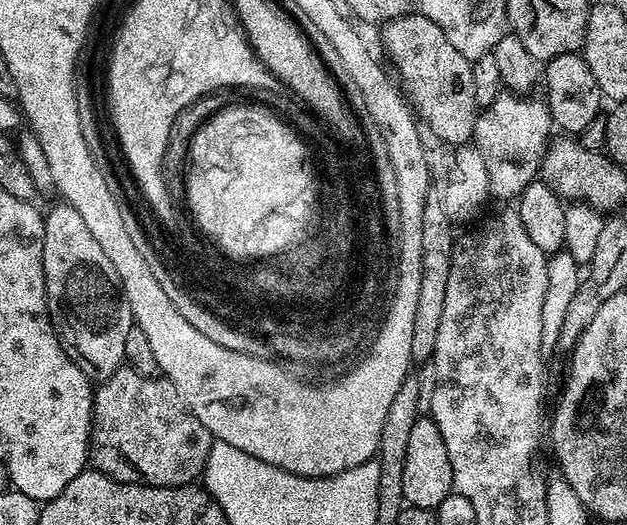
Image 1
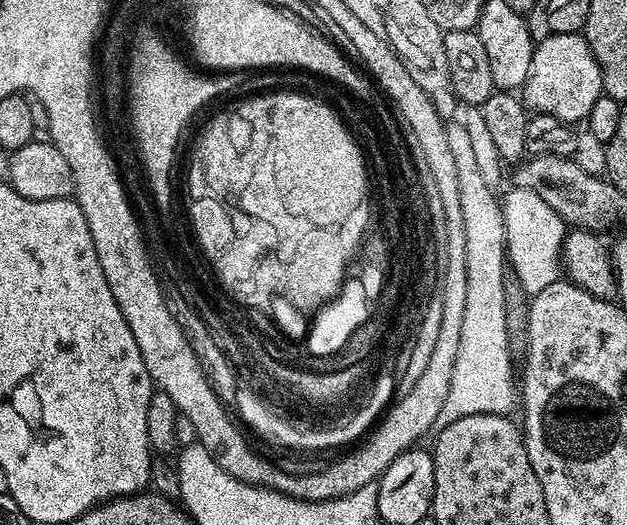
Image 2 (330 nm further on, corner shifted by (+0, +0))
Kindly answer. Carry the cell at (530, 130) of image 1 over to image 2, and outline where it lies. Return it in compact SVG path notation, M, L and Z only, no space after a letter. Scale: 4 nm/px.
M574 32L554 34L536 44L530 75L522 89L522 99L533 113L553 116L565 122L584 122L603 91L600 67L583 35Z

